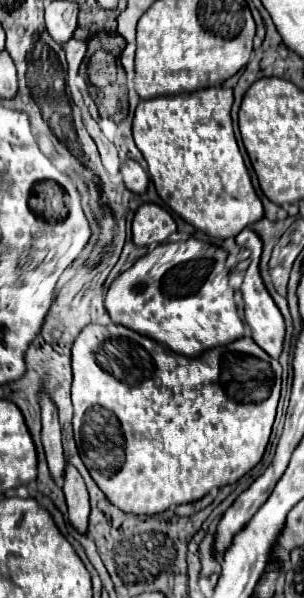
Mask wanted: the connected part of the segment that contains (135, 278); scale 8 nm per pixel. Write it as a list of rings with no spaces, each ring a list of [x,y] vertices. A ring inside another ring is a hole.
[[[197,238],[159,244],[109,286],[105,308],[113,322],[143,332],[185,356],[237,340],[245,326],[237,314],[225,258],[223,248]]]

